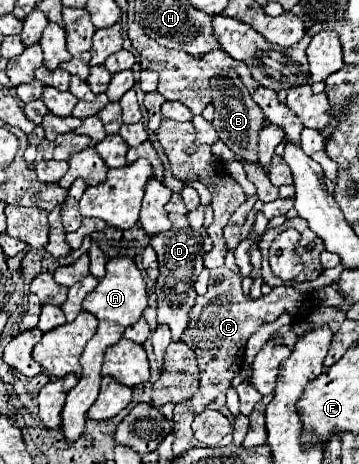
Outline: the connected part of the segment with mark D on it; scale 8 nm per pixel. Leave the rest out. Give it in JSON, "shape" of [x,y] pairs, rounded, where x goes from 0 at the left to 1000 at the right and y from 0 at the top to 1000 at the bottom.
{"shape":[[[474,491],[462,500],[418,509],[418,526],[435,539],[446,569],[446,595],[429,621],[440,638],[440,698],[468,698],[479,711],[479,733],[501,737],[524,707],[529,672],[552,638],[540,625],[540,608],[563,586],[563,556],[568,556],[563,509],[535,491]]]}

